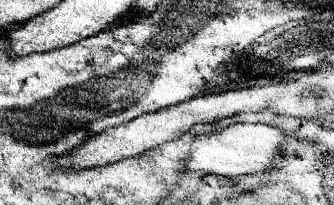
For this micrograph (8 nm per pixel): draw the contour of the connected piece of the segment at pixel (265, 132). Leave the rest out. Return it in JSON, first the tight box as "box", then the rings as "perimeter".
{"box":[185,124,283,176],"perimeter":[[[231,124],[221,128],[219,132],[211,134],[197,134],[193,136],[191,142],[191,154],[185,162],[187,172],[199,172],[199,174],[221,174],[221,176],[239,176],[239,174],[255,174],[255,172],[265,172],[267,168],[273,166],[273,156],[281,154],[281,144],[283,134],[277,128],[263,126],[263,124]]]}

